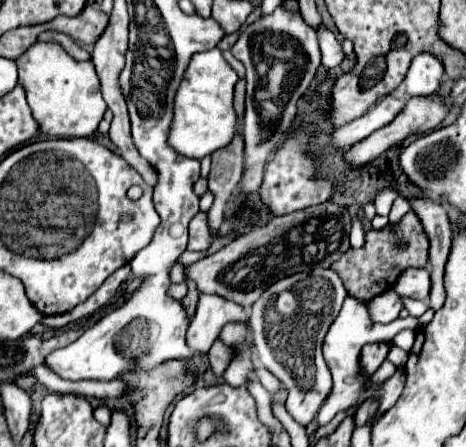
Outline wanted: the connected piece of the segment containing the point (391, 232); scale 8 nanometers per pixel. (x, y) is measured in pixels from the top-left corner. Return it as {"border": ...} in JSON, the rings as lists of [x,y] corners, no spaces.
{"border":[[[409,211],[399,223],[389,223],[383,229],[369,227],[365,233],[365,245],[361,249],[349,249],[331,269],[341,277],[349,295],[361,303],[369,303],[383,291],[391,289],[399,275],[409,267],[425,267],[429,261],[429,237],[425,235],[415,211]]]}

